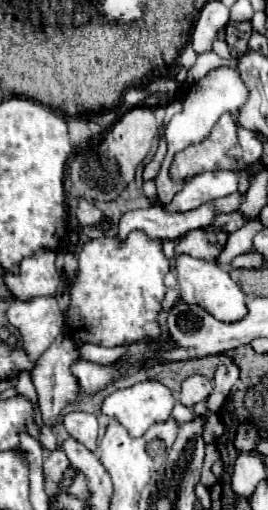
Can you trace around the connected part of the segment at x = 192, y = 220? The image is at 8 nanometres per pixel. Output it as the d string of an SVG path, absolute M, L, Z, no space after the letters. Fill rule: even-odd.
M234 192L234 194L228 194L228 196L224 196L224 198L212 200L212 202L204 204L204 206L200 206L200 208L196 208L196 210L190 210L190 212L174 212L174 214L170 214L162 204L150 206L150 208L144 208L144 210L132 210L132 212L128 212L128 214L122 216L116 238L118 238L120 242L124 242L130 232L142 230L148 238L154 238L154 240L160 240L160 242L176 240L176 238L186 236L186 234L188 234L190 230L194 230L194 228L206 228L206 226L214 220L214 216L216 216L218 212L234 212L234 210L238 210L240 204L242 204L242 200L244 200L244 194L242 194L242 192Z

